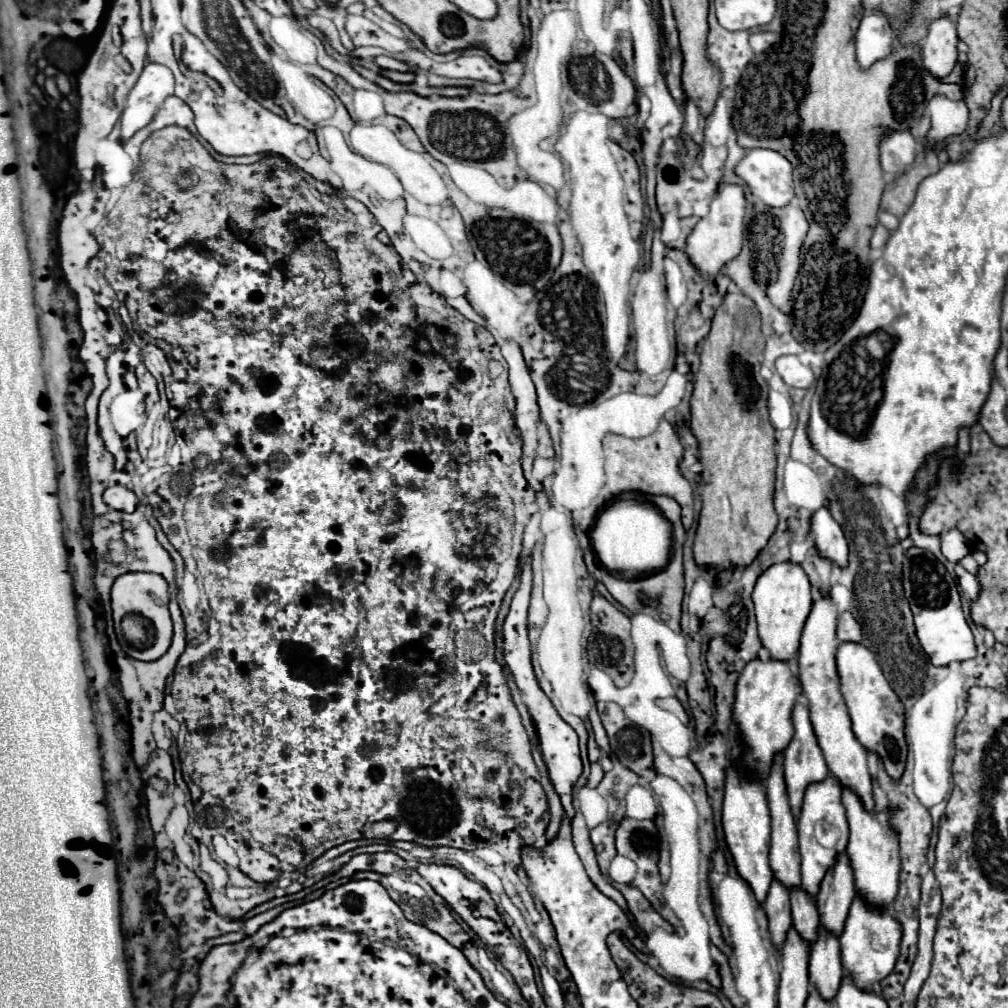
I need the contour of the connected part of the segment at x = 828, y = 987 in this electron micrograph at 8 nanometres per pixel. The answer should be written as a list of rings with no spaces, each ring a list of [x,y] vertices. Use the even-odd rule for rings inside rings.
[[[819,930],[819,938],[809,950],[809,984],[823,998],[833,1000],[843,980],[843,966],[839,956],[839,938]]]

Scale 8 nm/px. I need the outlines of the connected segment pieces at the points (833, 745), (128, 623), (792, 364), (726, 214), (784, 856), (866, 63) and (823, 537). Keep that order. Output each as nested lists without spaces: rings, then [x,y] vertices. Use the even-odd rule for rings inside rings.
[[[819,598],[817,602],[813,602],[813,610],[805,622],[805,630],[799,646],[799,658],[797,658],[801,694],[809,702],[813,730],[815,730],[819,748],[823,750],[829,772],[839,780],[843,788],[849,788],[853,794],[857,794],[857,798],[861,800],[867,812],[873,812],[875,800],[873,800],[871,776],[867,772],[867,750],[855,740],[851,732],[851,720],[849,720],[843,696],[839,692],[839,676],[835,668],[835,652],[837,652],[839,640],[837,640],[835,628],[837,628],[837,614],[835,614],[833,600]]]
[[[129,572],[119,576],[111,590],[111,606],[117,640],[129,658],[153,662],[169,650],[173,638],[173,622],[167,608],[169,592],[163,576],[151,572]]]
[[[781,356],[775,362],[775,368],[783,382],[793,388],[809,388],[815,382],[813,370],[799,362],[797,356]]]
[[[725,184],[711,200],[711,210],[697,222],[687,238],[685,252],[703,280],[713,280],[727,262],[739,256],[743,246],[743,216],[745,216],[745,194],[741,186]]]
[[[781,754],[775,758],[769,778],[765,780],[767,786],[767,802],[771,810],[771,850],[769,850],[769,864],[773,870],[775,880],[779,880],[787,890],[801,886],[801,858],[799,858],[799,846],[797,846],[797,824],[789,810],[789,800],[785,792],[785,780],[783,780],[783,762]]]
[[[865,12],[859,28],[855,32],[855,56],[861,70],[871,68],[871,64],[887,58],[895,50],[897,36],[881,12]]]
[[[819,508],[817,512],[813,512],[811,534],[821,558],[827,558],[841,568],[847,566],[847,540],[841,526],[831,518],[827,508]]]

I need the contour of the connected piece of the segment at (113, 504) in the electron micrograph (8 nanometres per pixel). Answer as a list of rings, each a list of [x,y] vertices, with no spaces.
[[[121,484],[109,486],[105,490],[105,494],[103,494],[103,500],[105,500],[105,504],[109,508],[121,510],[121,512],[133,512],[137,508],[137,504],[139,504],[139,498]]]

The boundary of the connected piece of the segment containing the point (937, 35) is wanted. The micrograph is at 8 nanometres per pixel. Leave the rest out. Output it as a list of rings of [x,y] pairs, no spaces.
[[[939,18],[929,26],[929,34],[923,44],[925,70],[935,80],[945,80],[957,64],[957,32],[951,18]]]

